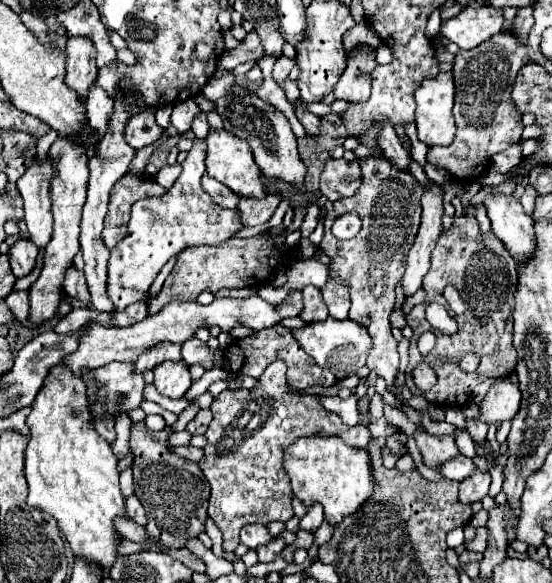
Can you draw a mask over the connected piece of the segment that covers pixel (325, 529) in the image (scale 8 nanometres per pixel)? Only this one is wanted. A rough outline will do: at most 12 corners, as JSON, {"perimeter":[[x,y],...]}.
{"perimeter":[[320,524],[314,534],[316,544],[326,544],[332,538],[334,526]]}

